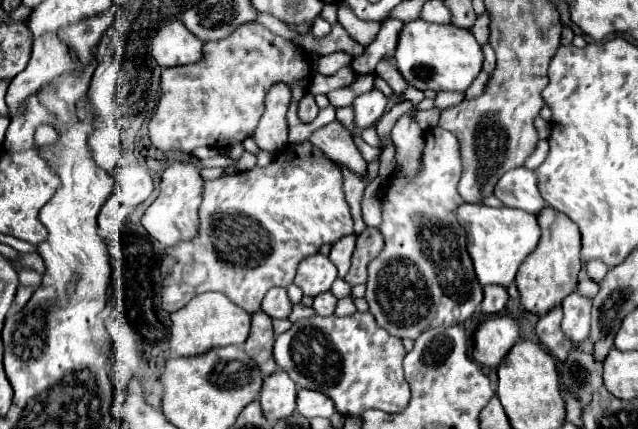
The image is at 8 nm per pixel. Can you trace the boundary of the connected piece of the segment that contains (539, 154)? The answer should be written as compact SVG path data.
M539 140L537 142L537 148L533 150L533 154L529 156L529 160L525 160L525 168L531 168L531 170L535 170L543 160L545 160L545 156L547 156L547 150L549 150L549 144L545 142L545 140Z

